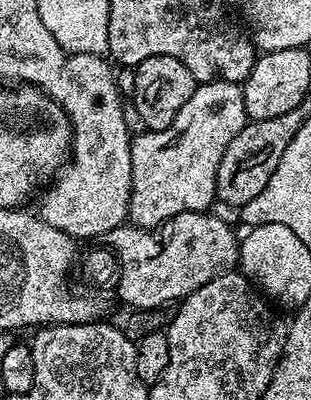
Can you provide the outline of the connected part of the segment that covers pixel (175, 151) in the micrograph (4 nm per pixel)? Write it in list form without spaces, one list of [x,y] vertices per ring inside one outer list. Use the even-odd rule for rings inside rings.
[[[201,82],[196,87],[194,96],[190,96],[190,100],[186,100],[186,105],[182,108],[182,112],[178,112],[178,116],[174,120],[174,124],[170,124],[170,128],[165,130],[149,130],[145,129],[144,134],[136,134],[132,139],[132,147],[130,148],[130,168],[132,169],[132,191],[130,192],[130,204],[128,205],[128,217],[131,225],[143,226],[145,228],[159,228],[164,223],[169,222],[174,216],[178,216],[187,210],[207,211],[217,200],[216,196],[216,177],[218,176],[218,164],[222,160],[222,152],[226,152],[226,148],[230,144],[230,140],[234,140],[234,136],[238,136],[238,132],[242,132],[242,128],[250,121],[246,112],[246,104],[244,103],[244,88],[239,82]]]

